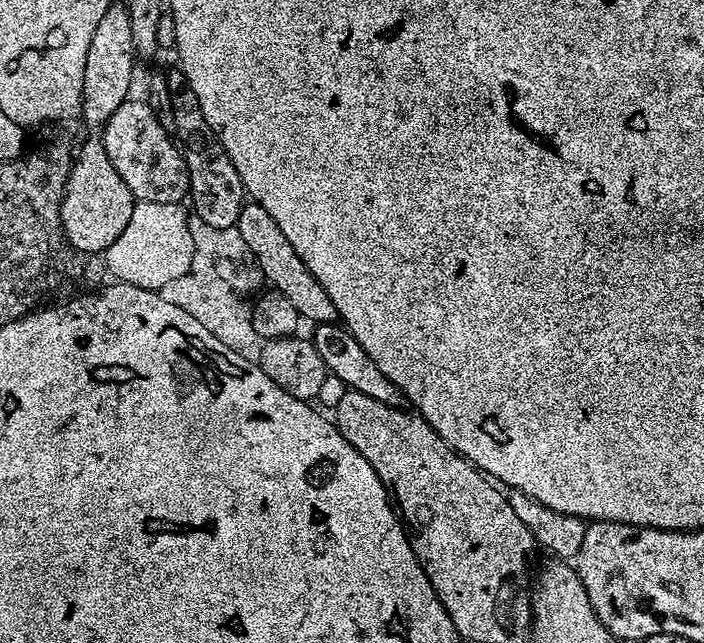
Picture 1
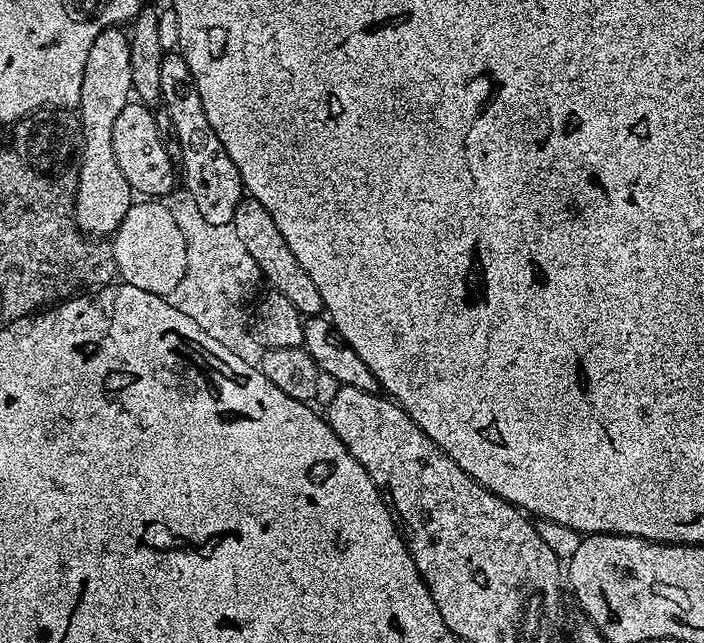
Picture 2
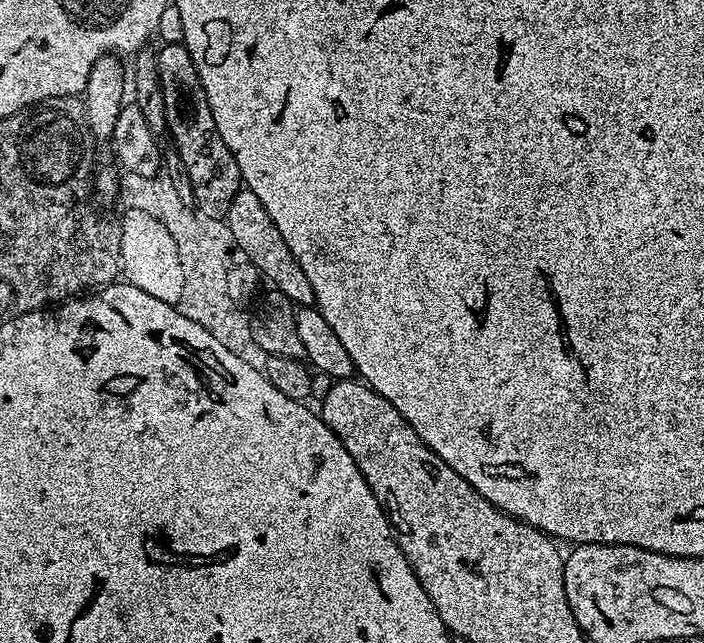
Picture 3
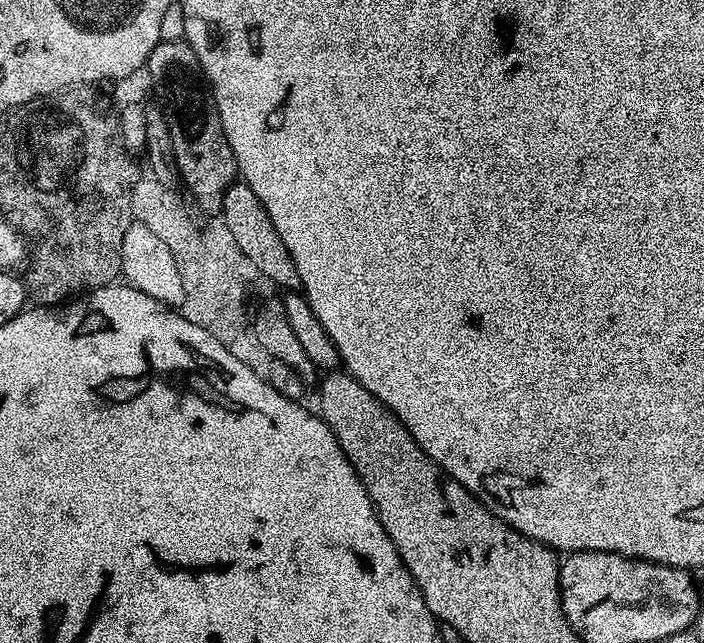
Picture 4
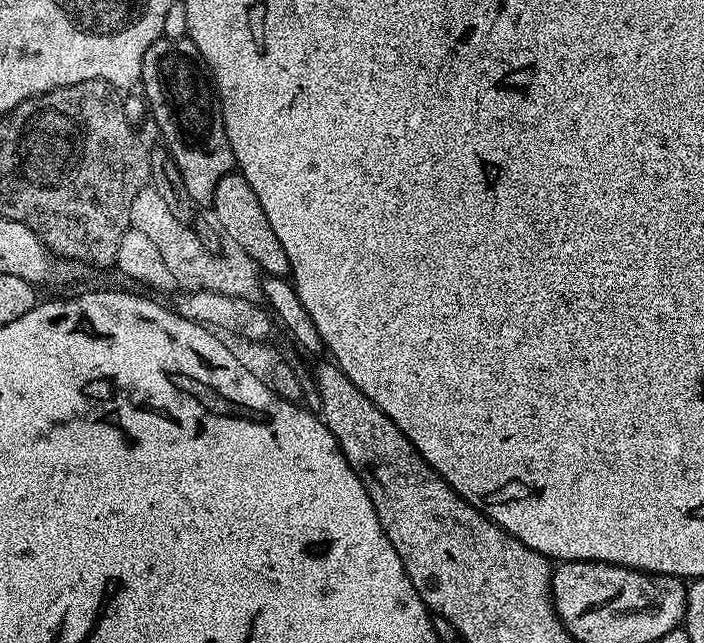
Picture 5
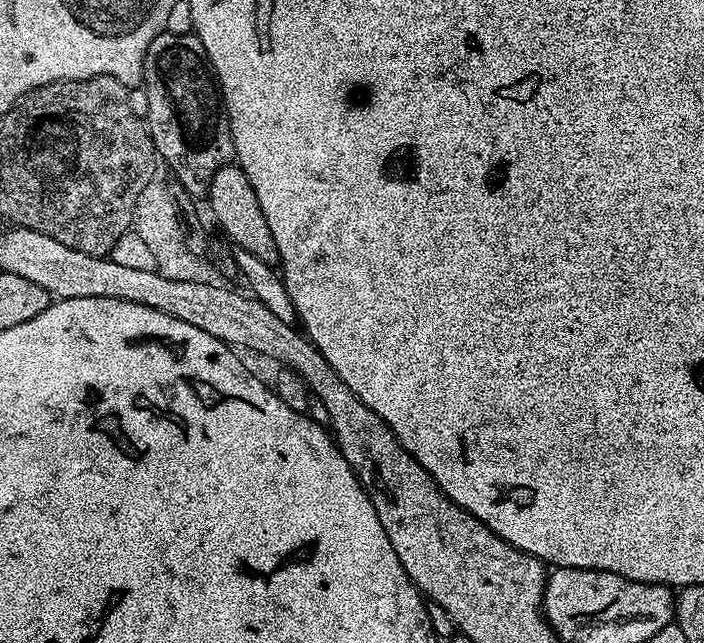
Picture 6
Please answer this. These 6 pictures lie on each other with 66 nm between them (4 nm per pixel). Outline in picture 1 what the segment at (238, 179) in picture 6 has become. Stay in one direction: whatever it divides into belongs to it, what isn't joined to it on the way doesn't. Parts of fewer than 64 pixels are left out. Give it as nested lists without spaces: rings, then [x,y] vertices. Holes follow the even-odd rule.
[[[245,203],[235,227],[242,234],[242,242],[246,242],[246,246],[250,246],[250,254],[254,254],[265,281],[275,291],[286,294],[286,298],[290,298],[290,303],[294,305],[294,310],[298,310],[301,318],[305,321],[312,320],[313,325],[330,324],[337,319],[336,307],[334,302],[330,302],[330,294],[326,294],[326,290],[322,290],[318,278],[314,278],[314,274],[310,274],[310,270],[306,270],[306,262],[302,262],[302,258],[298,258],[294,246],[290,246],[286,234],[282,234],[282,230],[278,230],[278,222],[274,222],[274,218],[270,218],[270,214],[266,214],[266,210],[262,210],[260,204]]]

